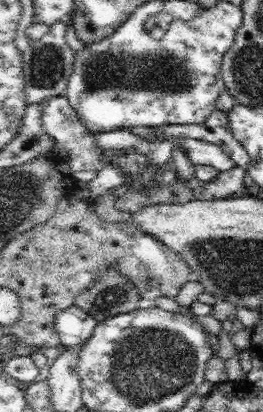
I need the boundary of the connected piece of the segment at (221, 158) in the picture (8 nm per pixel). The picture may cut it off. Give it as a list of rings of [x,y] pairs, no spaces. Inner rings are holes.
[[[182,136],[173,146],[181,146],[195,165],[208,165],[219,172],[229,171],[236,165],[221,147],[207,141]]]

